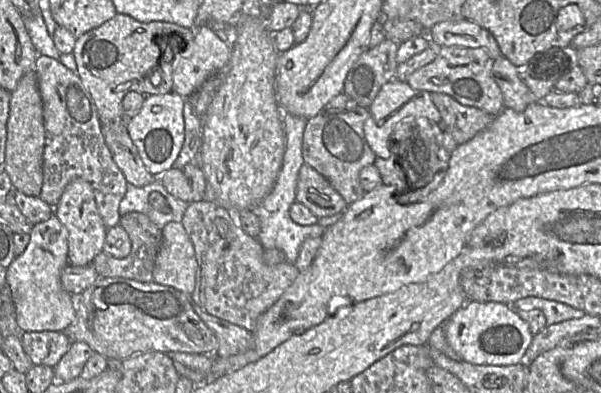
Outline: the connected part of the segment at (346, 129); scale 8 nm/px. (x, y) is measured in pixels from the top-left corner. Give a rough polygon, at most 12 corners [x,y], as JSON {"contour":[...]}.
{"contour":[[367,108],[307,120],[304,164],[348,205],[366,193],[359,174],[377,158],[364,135]]}

